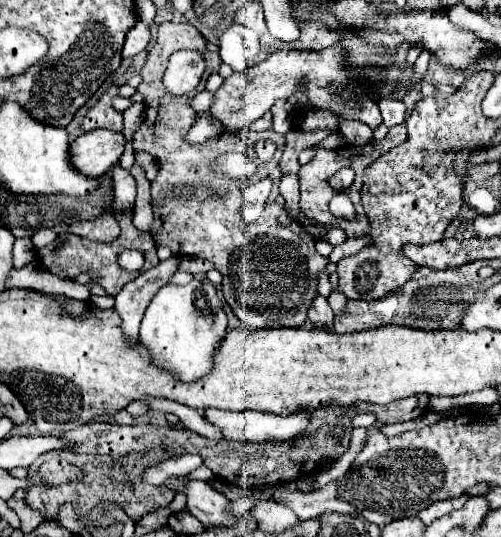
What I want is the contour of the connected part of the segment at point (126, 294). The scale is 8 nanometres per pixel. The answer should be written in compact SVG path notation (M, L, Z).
M176 257L162 261L158 267L140 273L134 281L124 285L124 289L114 297L114 309L122 319L122 333L128 345L138 345L138 327L142 315L158 289L164 287L164 283L168 283L168 279L176 273L176 267Z

